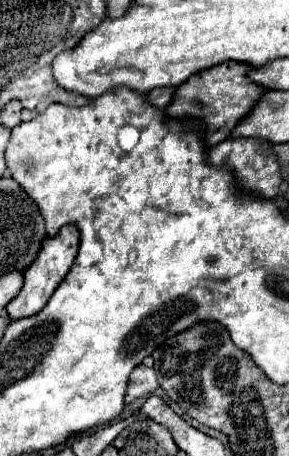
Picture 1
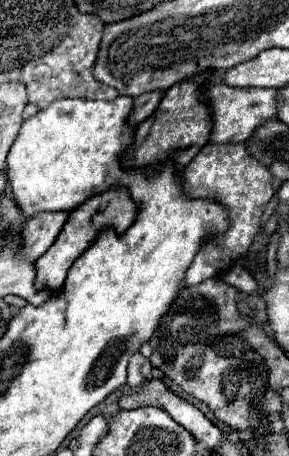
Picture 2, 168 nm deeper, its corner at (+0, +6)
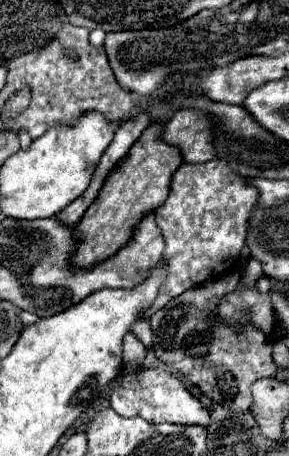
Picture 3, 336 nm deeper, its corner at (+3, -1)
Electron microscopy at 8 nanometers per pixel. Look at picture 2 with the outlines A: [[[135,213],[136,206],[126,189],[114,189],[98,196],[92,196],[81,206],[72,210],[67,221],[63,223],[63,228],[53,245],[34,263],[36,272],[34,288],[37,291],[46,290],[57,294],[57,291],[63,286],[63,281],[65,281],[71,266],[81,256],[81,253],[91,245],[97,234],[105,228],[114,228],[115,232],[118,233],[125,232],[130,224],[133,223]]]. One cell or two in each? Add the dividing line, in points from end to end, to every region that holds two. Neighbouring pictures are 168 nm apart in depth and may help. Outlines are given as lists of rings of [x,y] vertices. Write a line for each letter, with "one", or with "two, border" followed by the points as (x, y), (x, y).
A: one

